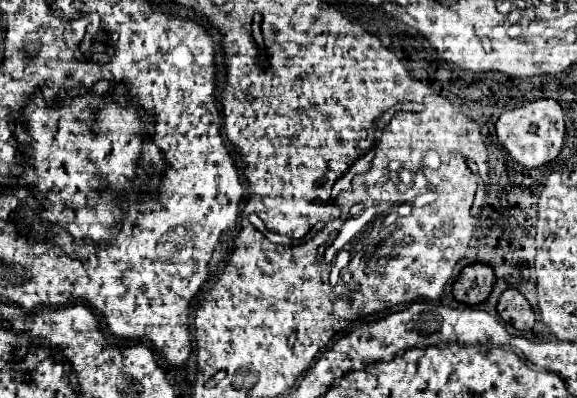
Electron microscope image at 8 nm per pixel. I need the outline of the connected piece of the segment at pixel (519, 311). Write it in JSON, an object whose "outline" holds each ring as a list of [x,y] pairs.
{"outline":[[[509,288],[501,294],[497,312],[507,324],[511,324],[517,330],[531,330],[535,324],[535,316],[533,316],[529,302],[525,300],[525,296],[519,290],[513,290],[513,288]]]}

